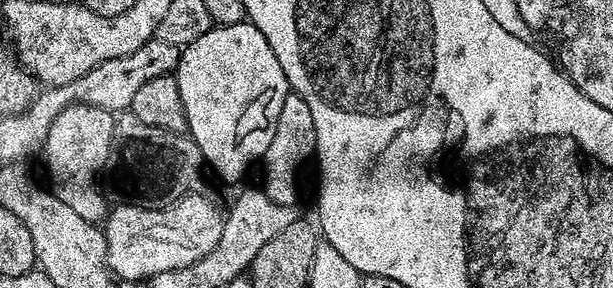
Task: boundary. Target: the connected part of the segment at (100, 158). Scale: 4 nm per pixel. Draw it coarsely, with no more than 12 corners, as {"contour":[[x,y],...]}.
{"contour":[[63,108],[43,147],[48,189],[83,220],[106,217],[97,173],[112,113]]}

